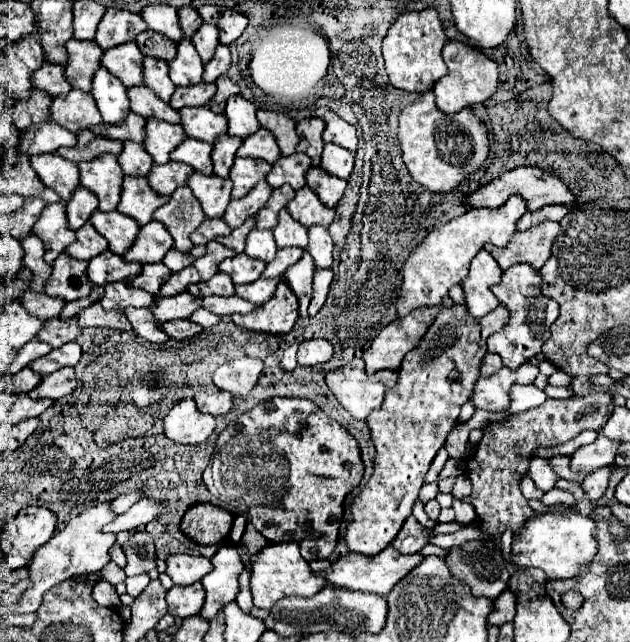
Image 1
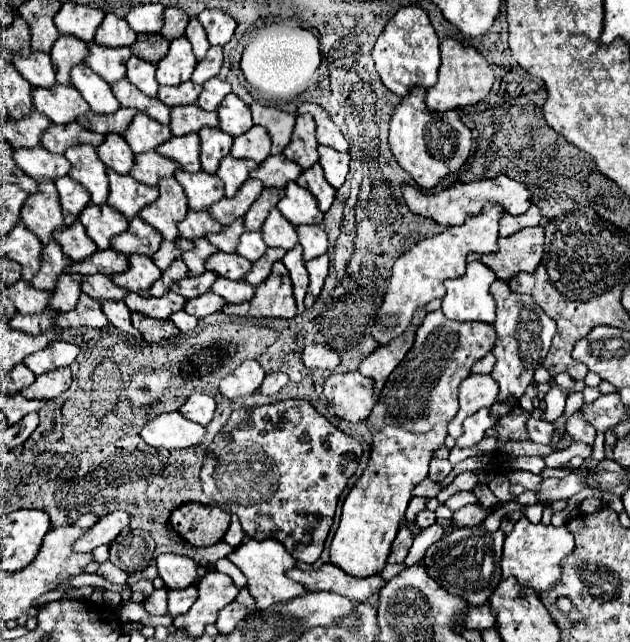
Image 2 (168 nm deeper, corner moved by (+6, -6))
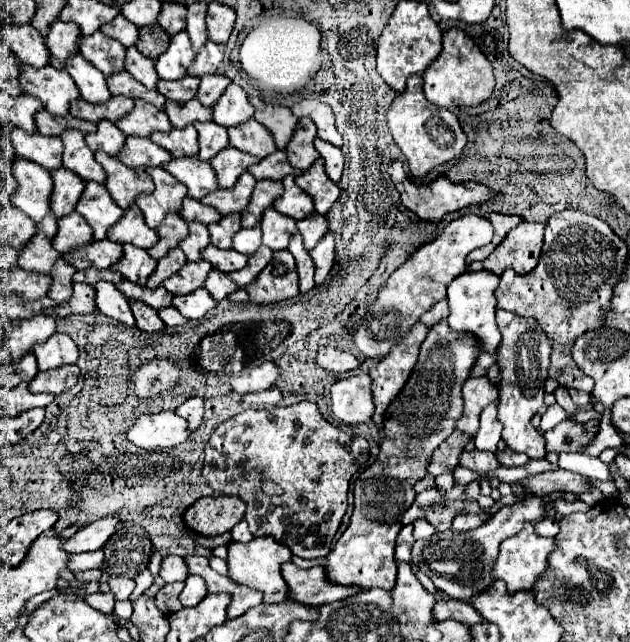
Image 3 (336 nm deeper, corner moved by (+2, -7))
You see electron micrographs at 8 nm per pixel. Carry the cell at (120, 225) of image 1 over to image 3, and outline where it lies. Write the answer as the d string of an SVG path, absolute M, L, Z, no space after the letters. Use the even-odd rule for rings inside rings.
M86 181L84 193L76 203L76 211L88 221L92 227L94 239L104 239L106 231L124 215L124 211L112 201L106 187L100 183Z

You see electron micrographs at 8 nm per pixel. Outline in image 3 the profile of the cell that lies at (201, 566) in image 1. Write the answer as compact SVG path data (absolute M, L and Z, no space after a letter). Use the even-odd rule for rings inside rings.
M164 557L162 565L160 565L160 573L158 573L164 583L174 583L174 581L184 581L188 577L188 567L184 563L182 557Z

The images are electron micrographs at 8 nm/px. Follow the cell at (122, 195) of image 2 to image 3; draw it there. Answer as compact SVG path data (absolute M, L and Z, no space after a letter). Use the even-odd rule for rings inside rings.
M96 151L94 157L106 171L104 187L122 209L130 207L140 193L152 193L154 183L146 171L124 167L120 159L112 159L112 155L100 155L100 151Z

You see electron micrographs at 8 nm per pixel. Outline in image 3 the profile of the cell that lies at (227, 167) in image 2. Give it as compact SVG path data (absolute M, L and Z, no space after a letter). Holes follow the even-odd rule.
M228 145L224 151L220 151L220 155L216 155L216 159L210 161L212 169L216 171L216 177L218 177L218 185L220 187L224 187L224 189L232 187L238 181L240 173L246 171L246 167L242 163L242 155L244 153L236 151L234 147Z

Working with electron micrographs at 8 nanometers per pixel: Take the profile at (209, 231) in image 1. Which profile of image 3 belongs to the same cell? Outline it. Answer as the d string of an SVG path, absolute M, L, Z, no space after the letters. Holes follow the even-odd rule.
M186 197L184 203L182 203L182 209L180 209L180 215L186 219L186 221L200 221L204 225L210 225L210 223L218 223L220 221L220 213L214 209L214 207L208 207L192 197Z

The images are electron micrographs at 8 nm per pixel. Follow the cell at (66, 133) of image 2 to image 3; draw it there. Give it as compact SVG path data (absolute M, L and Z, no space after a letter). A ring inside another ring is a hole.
M40 109L36 113L36 127L38 127L38 133L42 133L42 135L62 135L66 129L78 129L82 133L96 131L94 123L88 123L84 119L76 119L72 115L58 117L58 115L48 113L46 109Z

